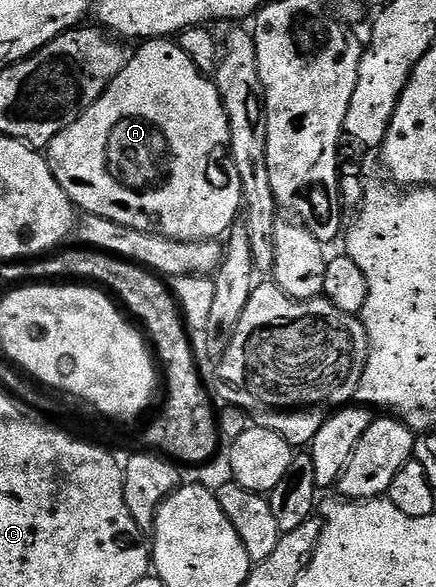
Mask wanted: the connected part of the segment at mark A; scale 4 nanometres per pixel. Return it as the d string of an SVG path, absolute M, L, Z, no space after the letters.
M152 38L143 41L139 46L142 47L135 54L133 51L127 57L126 66L120 72L120 76L112 80L109 88L96 100L96 104L87 108L67 130L60 132L50 142L48 147L50 170L56 176L60 188L64 188L64 192L79 211L104 216L104 220L112 220L116 224L136 228L136 232L148 232L177 242L208 242L221 239L230 227L239 221L243 205L240 176L236 176L236 164L228 153L230 125L217 85L207 75L198 71L196 64L188 60L188 56L179 48L177 41Z

